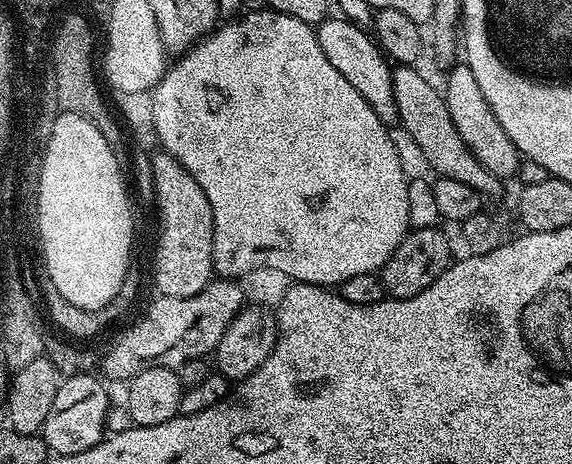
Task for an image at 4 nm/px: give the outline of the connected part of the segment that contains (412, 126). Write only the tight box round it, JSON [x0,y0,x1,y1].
[392,66,500,198]

